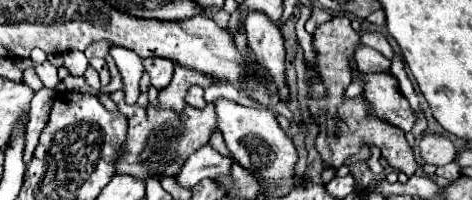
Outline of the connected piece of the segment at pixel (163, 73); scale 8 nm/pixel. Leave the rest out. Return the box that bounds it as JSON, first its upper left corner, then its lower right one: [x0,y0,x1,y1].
[142,58,174,90]

